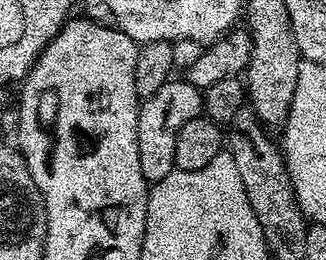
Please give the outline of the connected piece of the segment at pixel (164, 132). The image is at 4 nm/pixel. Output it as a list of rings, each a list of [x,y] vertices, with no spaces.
[[[173,78],[154,97],[140,103],[138,117],[138,161],[142,165],[142,177],[151,185],[162,181],[175,168],[174,149],[178,145],[178,133],[186,121],[194,121],[204,110],[201,88],[190,85],[187,78]]]

